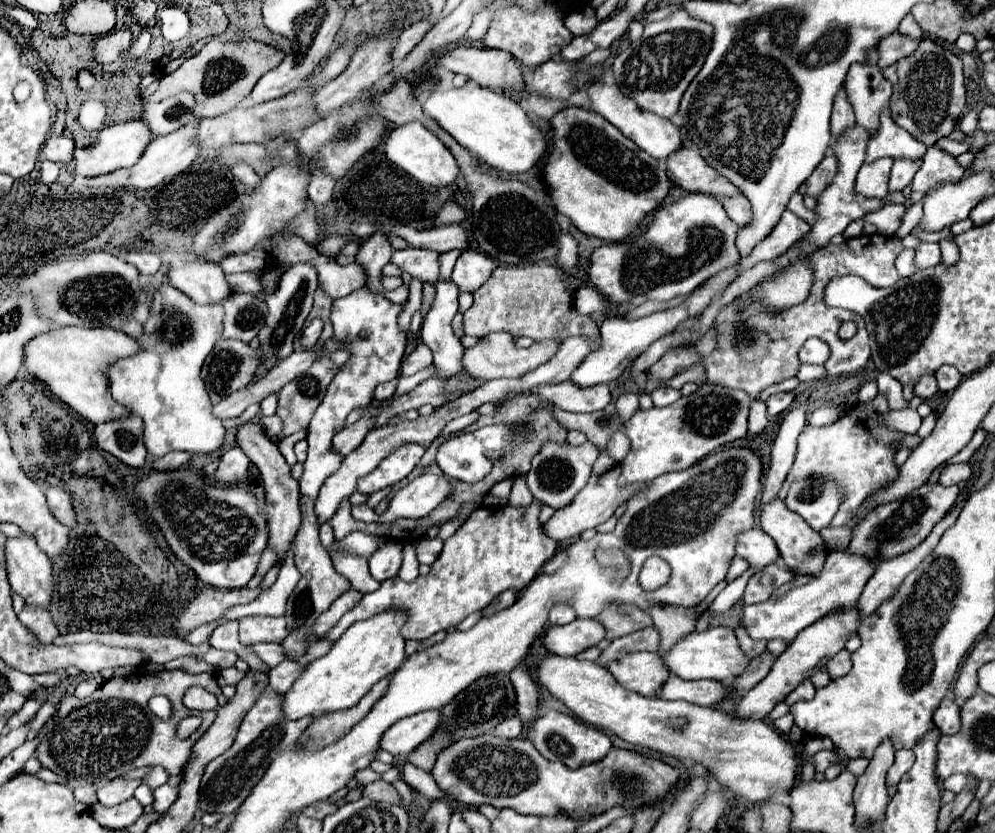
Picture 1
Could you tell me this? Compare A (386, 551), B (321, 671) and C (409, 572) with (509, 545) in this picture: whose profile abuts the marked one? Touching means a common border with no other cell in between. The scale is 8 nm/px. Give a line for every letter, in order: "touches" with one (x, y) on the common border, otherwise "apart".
A: touches (388, 579)
B: touches (373, 616)
C: touches (407, 581)

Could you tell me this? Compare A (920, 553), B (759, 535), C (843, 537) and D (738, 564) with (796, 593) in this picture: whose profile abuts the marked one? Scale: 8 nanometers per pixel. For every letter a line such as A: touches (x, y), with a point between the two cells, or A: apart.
A: touches (866, 582)
B: apart
C: touches (836, 550)
D: apart

